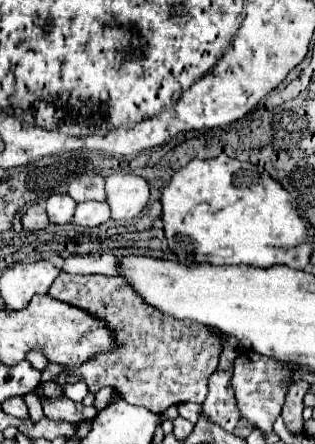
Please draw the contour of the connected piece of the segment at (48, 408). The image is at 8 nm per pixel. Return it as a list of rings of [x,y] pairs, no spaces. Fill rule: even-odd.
[[[41,385],[37,387],[37,397],[43,405],[43,413],[47,419],[53,421],[69,421],[69,423],[79,423],[83,419],[91,421],[95,419],[95,407],[87,407],[83,403],[75,403],[71,401],[67,395],[59,395],[59,397],[45,397]]]

